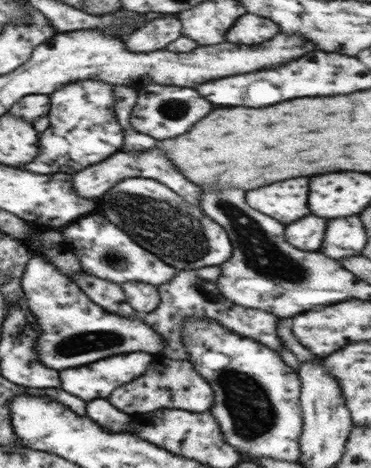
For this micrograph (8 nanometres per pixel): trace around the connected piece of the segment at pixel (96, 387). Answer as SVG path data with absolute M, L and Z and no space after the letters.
M126 353L126 355L114 355L114 357L108 357L108 359L100 359L96 363L90 363L86 367L76 367L59 372L59 378L61 379L60 385L63 391L70 393L70 395L76 395L84 401L90 401L90 399L106 399L116 387L124 385L124 383L130 383L134 381L136 377L140 377L148 367L150 367L150 361L152 361L152 355L148 353Z

